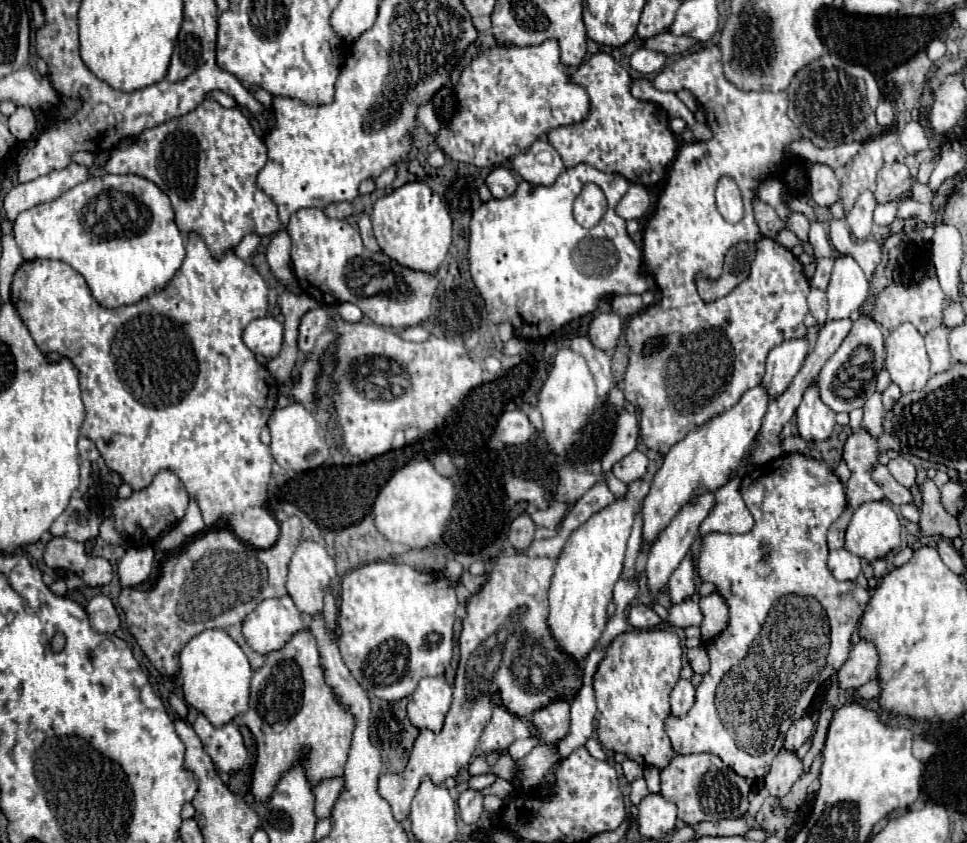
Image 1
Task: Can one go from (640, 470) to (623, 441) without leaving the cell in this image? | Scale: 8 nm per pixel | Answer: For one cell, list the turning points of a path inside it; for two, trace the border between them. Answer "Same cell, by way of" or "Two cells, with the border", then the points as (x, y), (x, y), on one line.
Two cells, with the border (612, 471), (612, 468), (618, 462), (620, 462), (620, 460), (622, 460), (624, 456), (628, 456), (630, 452), (633, 452), (635, 449), (639, 447)

